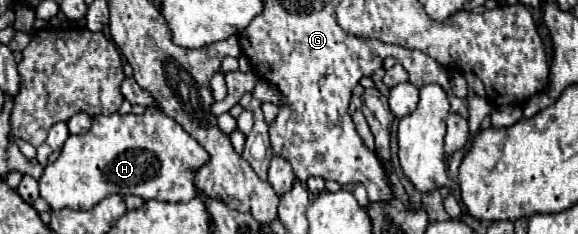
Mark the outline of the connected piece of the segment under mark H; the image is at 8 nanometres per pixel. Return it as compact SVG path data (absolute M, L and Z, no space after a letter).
M149 106L141 116L129 114L111 114L111 116L95 116L93 126L83 136L69 136L59 158L49 162L43 168L39 178L39 194L51 206L51 210L61 208L93 208L101 198L109 194L135 194L143 200L165 200L165 202L189 202L197 196L197 188L193 184L193 174L199 166L207 162L207 152L191 138L173 118L165 116L159 108Z

